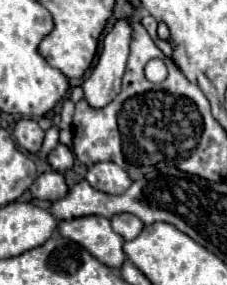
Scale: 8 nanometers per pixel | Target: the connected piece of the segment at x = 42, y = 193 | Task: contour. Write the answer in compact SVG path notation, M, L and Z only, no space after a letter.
M47 171L35 179L35 183L31 185L31 193L37 199L55 201L55 199L63 199L69 193L69 187L67 187L65 177L61 173Z

